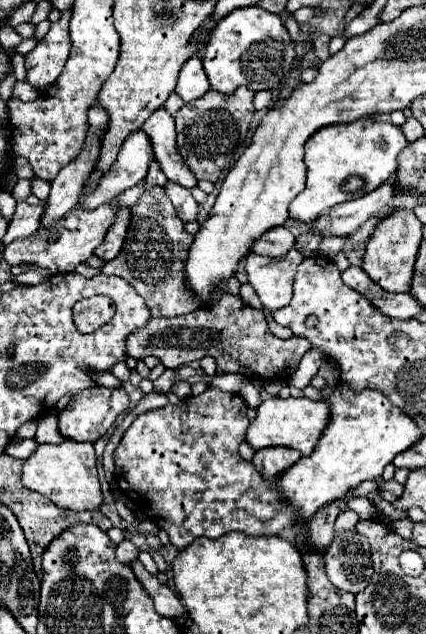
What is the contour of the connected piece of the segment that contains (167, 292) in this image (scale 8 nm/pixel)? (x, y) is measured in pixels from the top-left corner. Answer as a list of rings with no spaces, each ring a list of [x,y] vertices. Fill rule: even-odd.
[[[153,187],[145,191],[135,207],[131,207],[131,223],[121,253],[101,267],[105,275],[123,277],[145,299],[153,317],[175,317],[191,313],[201,307],[201,299],[187,287],[185,263],[193,235],[185,231],[185,223],[179,221],[175,207],[171,205],[165,189]]]

